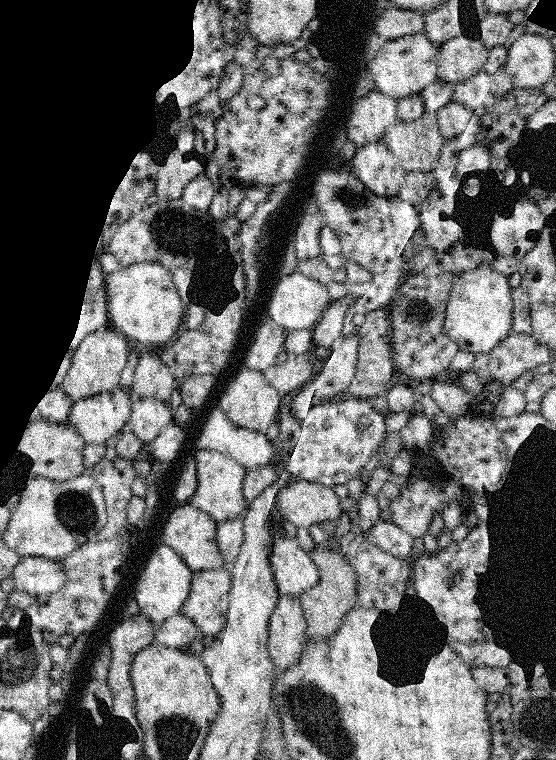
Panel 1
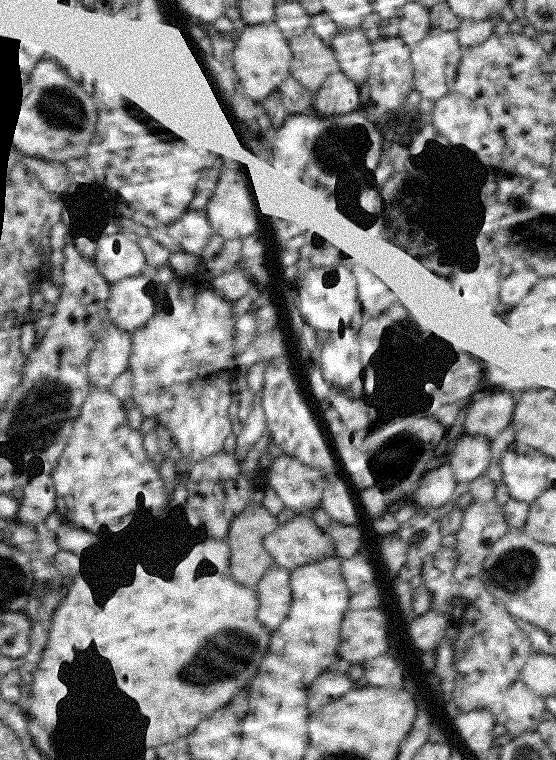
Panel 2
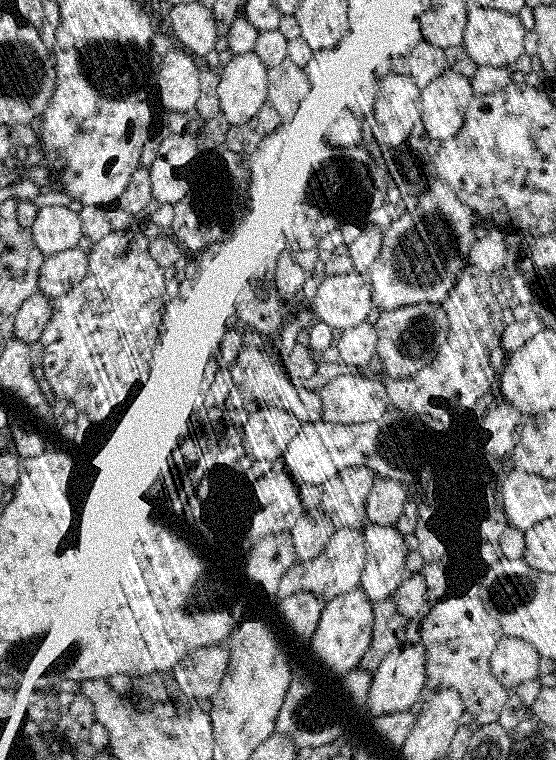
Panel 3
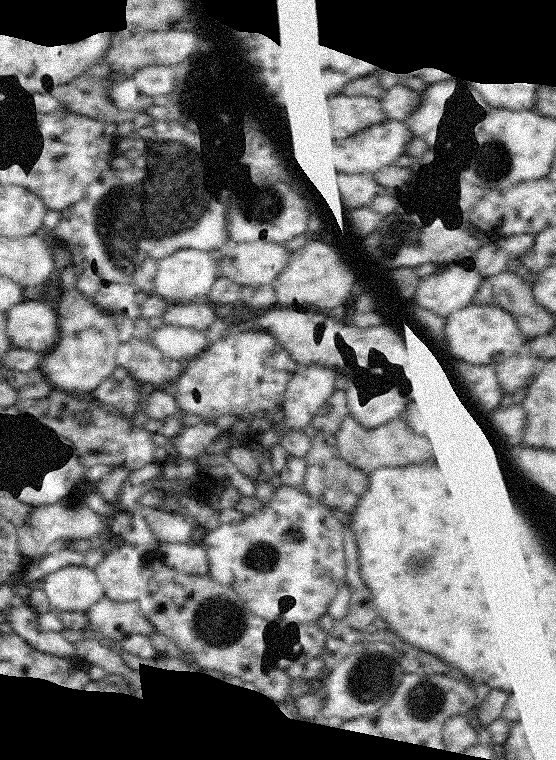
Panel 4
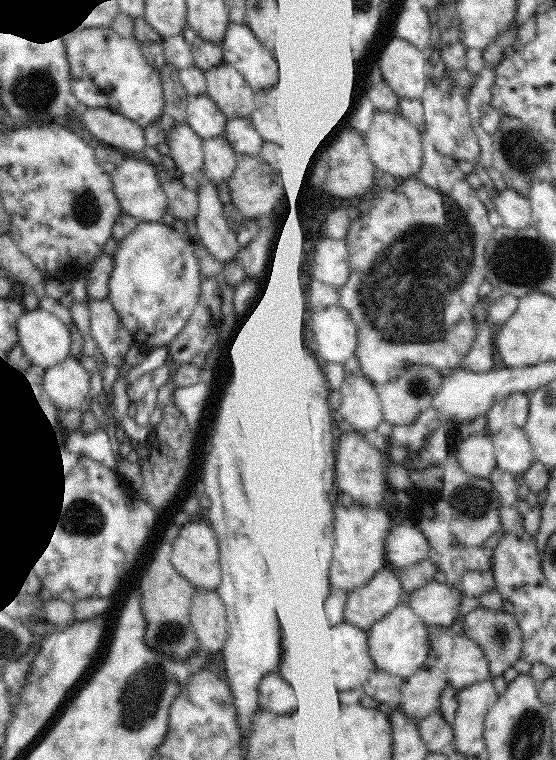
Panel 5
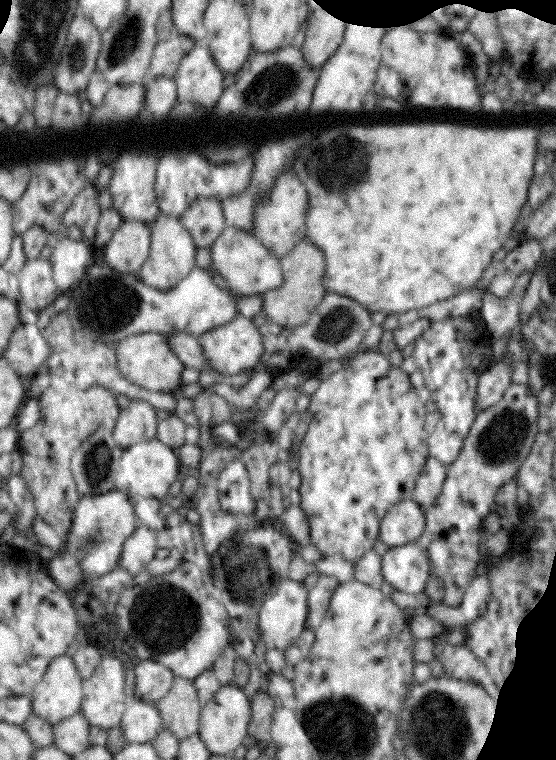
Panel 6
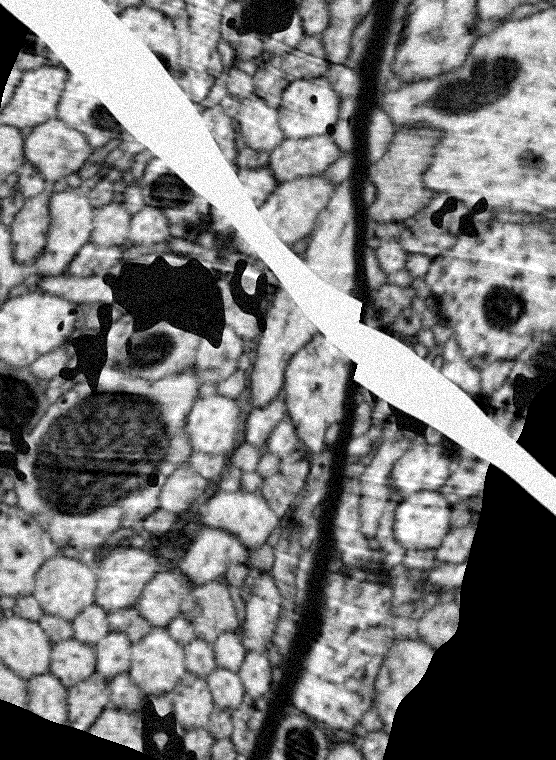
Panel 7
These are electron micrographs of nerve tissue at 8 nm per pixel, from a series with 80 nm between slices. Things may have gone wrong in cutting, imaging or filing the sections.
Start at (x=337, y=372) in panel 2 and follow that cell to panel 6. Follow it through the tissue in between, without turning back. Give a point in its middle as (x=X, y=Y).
(x=136, y=422)

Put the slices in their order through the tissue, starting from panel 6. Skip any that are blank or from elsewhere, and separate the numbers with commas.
6, 3, 2, 1, 4, 7, 5

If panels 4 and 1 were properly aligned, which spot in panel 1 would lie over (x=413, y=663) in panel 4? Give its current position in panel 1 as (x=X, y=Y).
(x=512, y=747)

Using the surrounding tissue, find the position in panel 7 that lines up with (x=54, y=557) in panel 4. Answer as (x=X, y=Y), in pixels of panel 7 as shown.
(x=374, y=532)

